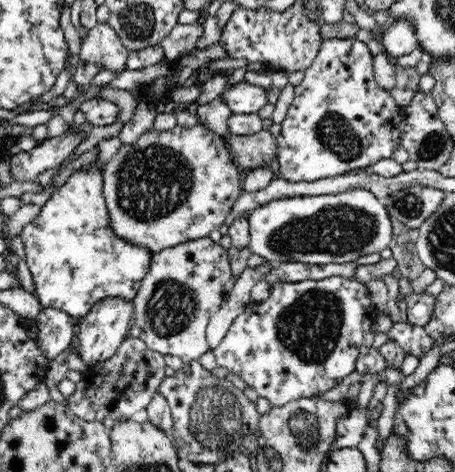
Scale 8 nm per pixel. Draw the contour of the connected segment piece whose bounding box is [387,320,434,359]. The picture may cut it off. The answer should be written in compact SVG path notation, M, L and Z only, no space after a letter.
M402 320L393 323L387 335L389 340L396 341L408 354L419 359L431 349L434 342L423 326Z

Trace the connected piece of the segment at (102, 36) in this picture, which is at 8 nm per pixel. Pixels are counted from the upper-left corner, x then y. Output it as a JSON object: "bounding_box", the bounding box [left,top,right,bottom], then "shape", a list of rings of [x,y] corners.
{"bounding_box":[80,23,128,76],"shape":[[[104,23],[90,29],[82,40],[80,59],[96,65],[100,70],[113,70],[117,76],[126,69],[128,54],[114,28]]]}

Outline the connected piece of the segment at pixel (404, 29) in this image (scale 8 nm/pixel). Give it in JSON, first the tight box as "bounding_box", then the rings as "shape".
{"bounding_box":[382,20,419,60],"shape":[[[396,20],[389,23],[382,36],[385,53],[391,60],[408,56],[419,46],[413,20]]]}

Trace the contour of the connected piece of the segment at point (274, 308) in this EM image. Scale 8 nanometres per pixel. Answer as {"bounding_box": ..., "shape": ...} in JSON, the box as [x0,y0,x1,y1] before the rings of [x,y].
{"bounding_box":[212,274,378,406],"shape":[[[341,274],[322,280],[279,280],[272,285],[268,300],[246,304],[244,312],[234,318],[229,331],[212,351],[217,366],[240,376],[248,386],[255,388],[259,396],[267,398],[272,406],[284,406],[293,400],[316,397],[352,374],[364,335],[370,332],[378,313],[368,296],[368,286]]]}

